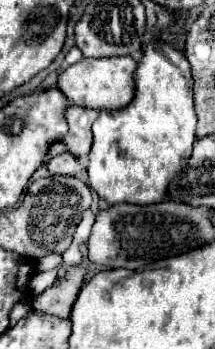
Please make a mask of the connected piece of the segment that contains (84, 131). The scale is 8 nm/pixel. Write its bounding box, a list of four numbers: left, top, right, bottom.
[60,106,98,158]

